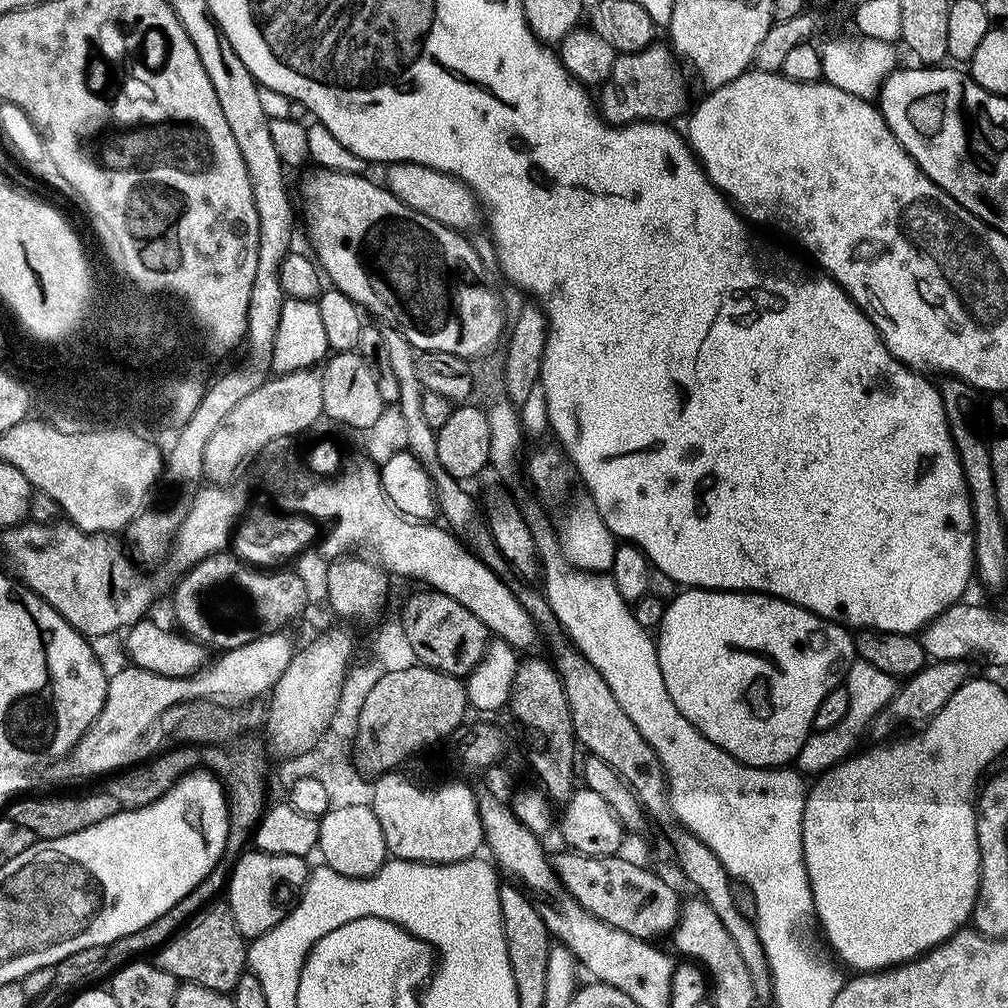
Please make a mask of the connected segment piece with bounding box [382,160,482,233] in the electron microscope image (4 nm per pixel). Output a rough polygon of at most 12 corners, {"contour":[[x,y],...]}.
{"contour":[[409,160],[382,180],[410,210],[463,233],[482,205],[456,176]]}

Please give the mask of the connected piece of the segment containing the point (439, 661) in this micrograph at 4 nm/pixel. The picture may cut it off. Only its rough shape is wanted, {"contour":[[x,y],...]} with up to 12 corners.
{"contour":[[441,592],[414,593],[398,615],[417,661],[467,677],[487,626]]}

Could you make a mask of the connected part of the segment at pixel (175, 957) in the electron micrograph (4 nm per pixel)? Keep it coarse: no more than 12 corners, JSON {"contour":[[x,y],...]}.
{"contour":[[227,903],[201,907],[155,953],[177,981],[231,993],[248,962]]}

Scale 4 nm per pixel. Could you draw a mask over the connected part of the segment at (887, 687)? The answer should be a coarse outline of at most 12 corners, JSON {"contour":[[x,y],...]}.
{"contour":[[856,658],[842,687],[846,718],[809,733],[796,756],[820,774],[857,751],[894,698],[897,677]]}

